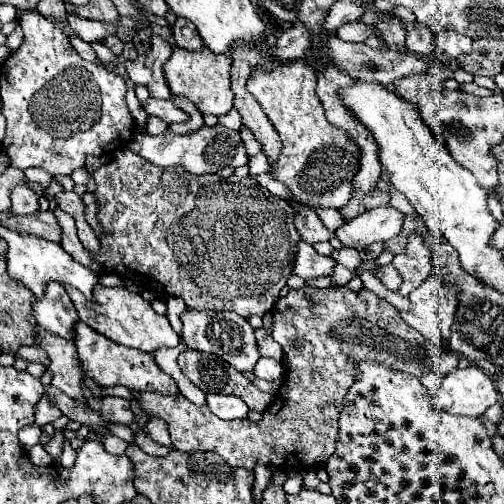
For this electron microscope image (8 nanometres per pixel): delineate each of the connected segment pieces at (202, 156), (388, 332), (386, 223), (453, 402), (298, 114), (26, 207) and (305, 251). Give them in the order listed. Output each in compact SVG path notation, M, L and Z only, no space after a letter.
M204 125L202 129L198 129L190 135L176 135L170 129L166 129L164 133L160 133L156 137L138 135L138 137L132 137L128 147L154 165L160 165L160 167L182 165L184 169L188 169L194 175L216 173L224 167L240 167L240 165L248 163L248 153L240 139L240 131L226 129L224 125L214 125L214 127Z
M300 287L290 289L286 297L280 297L274 305L274 341L278 341L284 349L286 373L278 393L274 393L274 401L262 413L262 421L252 423L248 419L224 421L210 413L206 405L198 407L190 403L186 397L164 397L160 393L136 393L140 397L140 405L144 405L146 413L152 417L160 417L168 423L168 431L172 437L172 447L180 451L212 451L218 453L230 467L254 469L256 465L276 467L282 471L296 469L306 471L312 467L320 467L334 453L338 443L338 415L344 409L344 397L352 383L356 381L356 363L372 361L382 363L390 369L410 373L414 377L422 377L434 367L434 359L440 357L446 349L442 345L428 343L416 329L402 321L400 313L384 299L374 295L368 289L352 291L346 287Z
M386 205L366 211L364 215L352 219L350 223L344 223L336 237L342 241L344 247L352 245L372 245L374 241L388 241L396 237L402 229L404 213L398 209Z
M476 365L446 375L440 391L432 397L436 411L462 417L480 417L496 401L498 389L492 377Z
M286 61L272 73L256 73L254 69L246 83L282 141L282 151L276 165L272 165L272 177L282 181L300 205L340 209L350 201L352 177L360 169L360 149L346 133L328 125L314 87L316 73L304 61Z
M18 185L12 191L12 213L32 215L38 211L38 195L28 185Z
M300 241L296 265L294 265L294 275L302 277L302 279L326 277L326 275L334 273L334 267L336 267L336 261L332 257L320 255L312 245Z

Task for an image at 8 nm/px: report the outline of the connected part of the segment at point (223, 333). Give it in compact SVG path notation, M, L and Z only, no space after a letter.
M186 309L180 315L180 321L184 323L182 329L182 341L190 349L206 351L224 357L232 367L244 371L252 371L256 361L260 359L260 353L256 349L256 339L254 339L254 329L246 321L246 317L232 313L232 311L192 311Z

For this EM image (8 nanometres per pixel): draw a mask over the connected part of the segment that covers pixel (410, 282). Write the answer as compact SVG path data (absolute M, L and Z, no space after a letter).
M416 235L410 237L408 247L406 247L406 253L404 255L396 255L394 261L392 261L392 265L400 271L400 275L404 279L402 287L398 289L398 293L402 297L408 297L432 273L430 251L426 249L424 241L420 237L416 237Z

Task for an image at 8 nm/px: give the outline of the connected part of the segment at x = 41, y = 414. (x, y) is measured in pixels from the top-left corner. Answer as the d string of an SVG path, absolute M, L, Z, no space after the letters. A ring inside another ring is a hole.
M44 397L38 401L38 405L36 405L36 425L38 427L44 427L44 425L48 425L48 423L54 423L58 417L60 417L62 413L60 411L56 411L56 407L54 405L48 405L48 401L44 401Z

